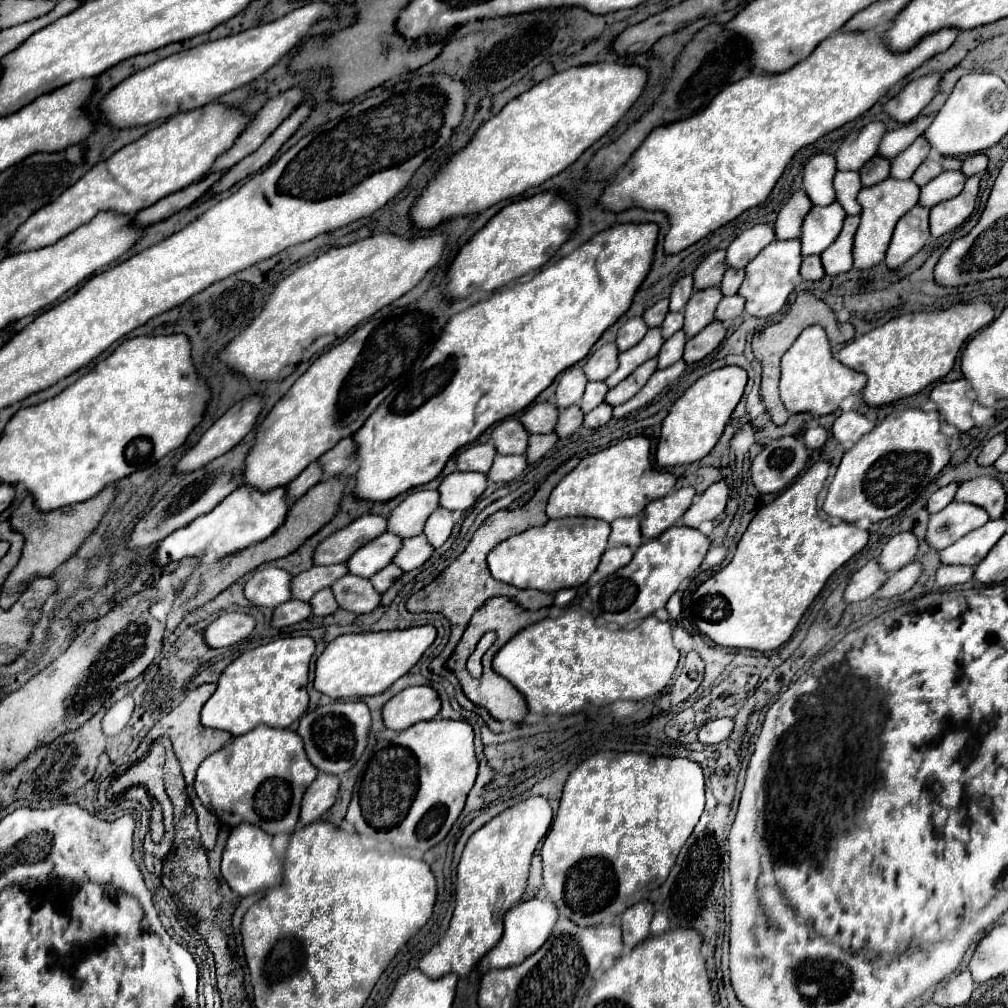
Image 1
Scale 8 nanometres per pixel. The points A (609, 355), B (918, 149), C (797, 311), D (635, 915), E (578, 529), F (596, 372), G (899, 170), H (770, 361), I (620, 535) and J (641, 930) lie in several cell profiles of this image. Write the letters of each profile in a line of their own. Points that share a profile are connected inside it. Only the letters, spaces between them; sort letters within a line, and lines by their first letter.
A F
B G
C H
D J
E
I

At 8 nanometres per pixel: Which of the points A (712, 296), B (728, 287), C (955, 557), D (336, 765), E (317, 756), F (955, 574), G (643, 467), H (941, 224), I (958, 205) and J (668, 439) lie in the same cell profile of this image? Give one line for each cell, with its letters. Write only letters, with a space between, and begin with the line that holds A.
A
B
C
D E
F
G
H I
J

